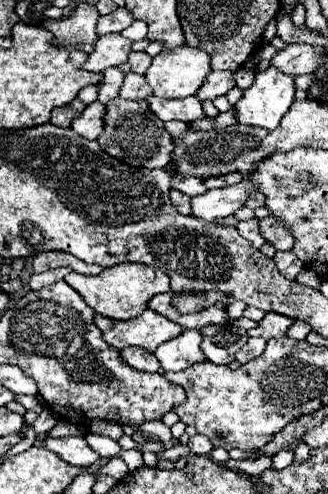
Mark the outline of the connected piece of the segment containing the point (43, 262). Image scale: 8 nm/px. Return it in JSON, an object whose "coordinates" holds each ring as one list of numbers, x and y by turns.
{"coordinates":[[47,251,47,253,41,253,41,255,35,255,33,259,33,271,35,273,41,273,41,271,47,271,47,269,55,269,55,267,71,267,73,271,77,273,85,273,85,275,95,275,99,273,103,267,97,267,97,265,87,265,85,261,69,255,69,253,61,253,61,251]]}

